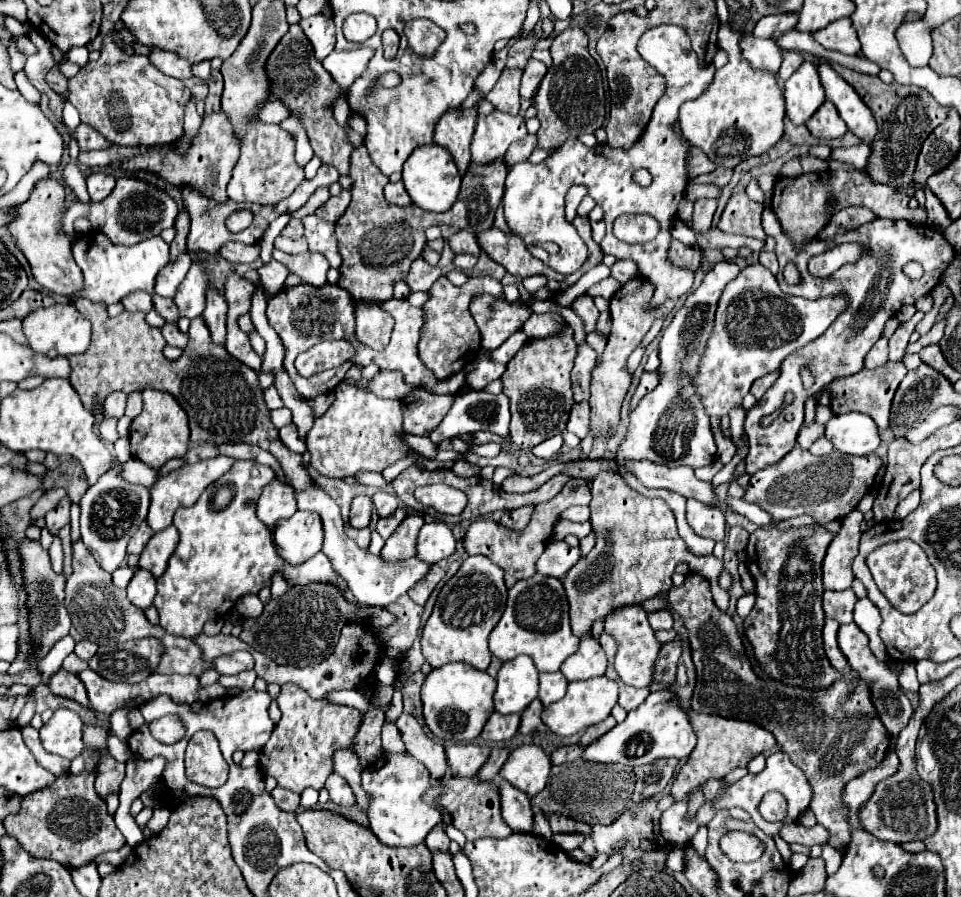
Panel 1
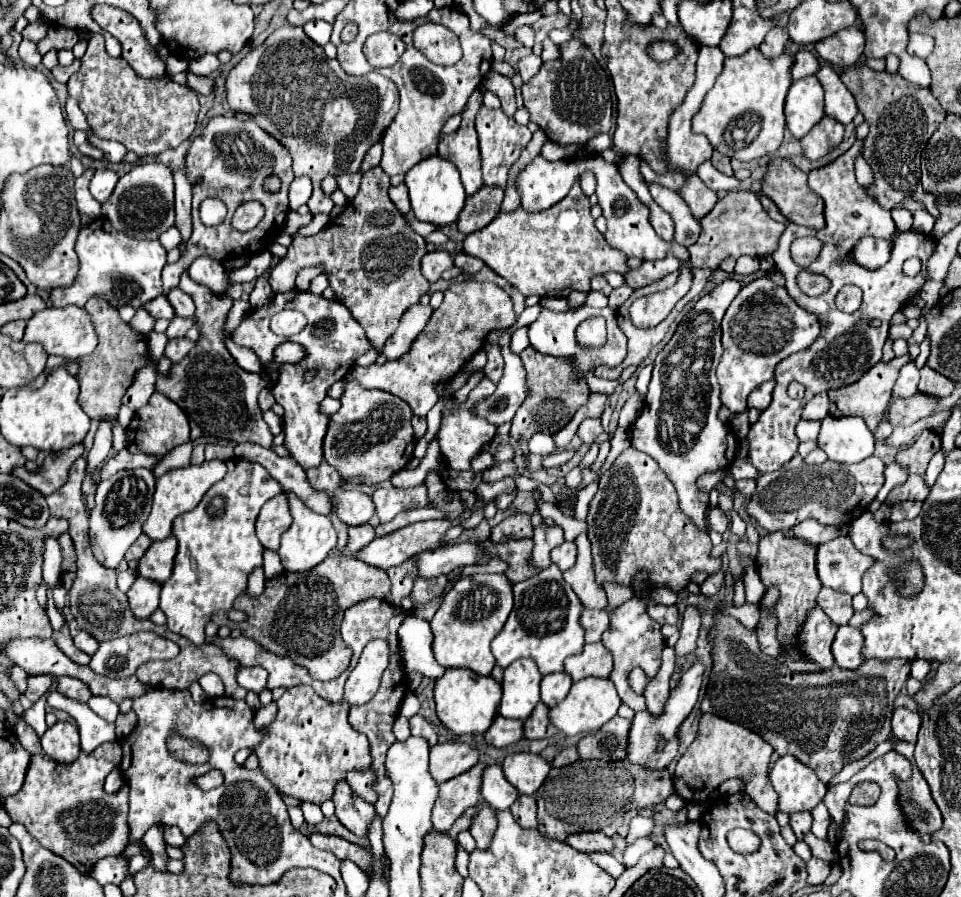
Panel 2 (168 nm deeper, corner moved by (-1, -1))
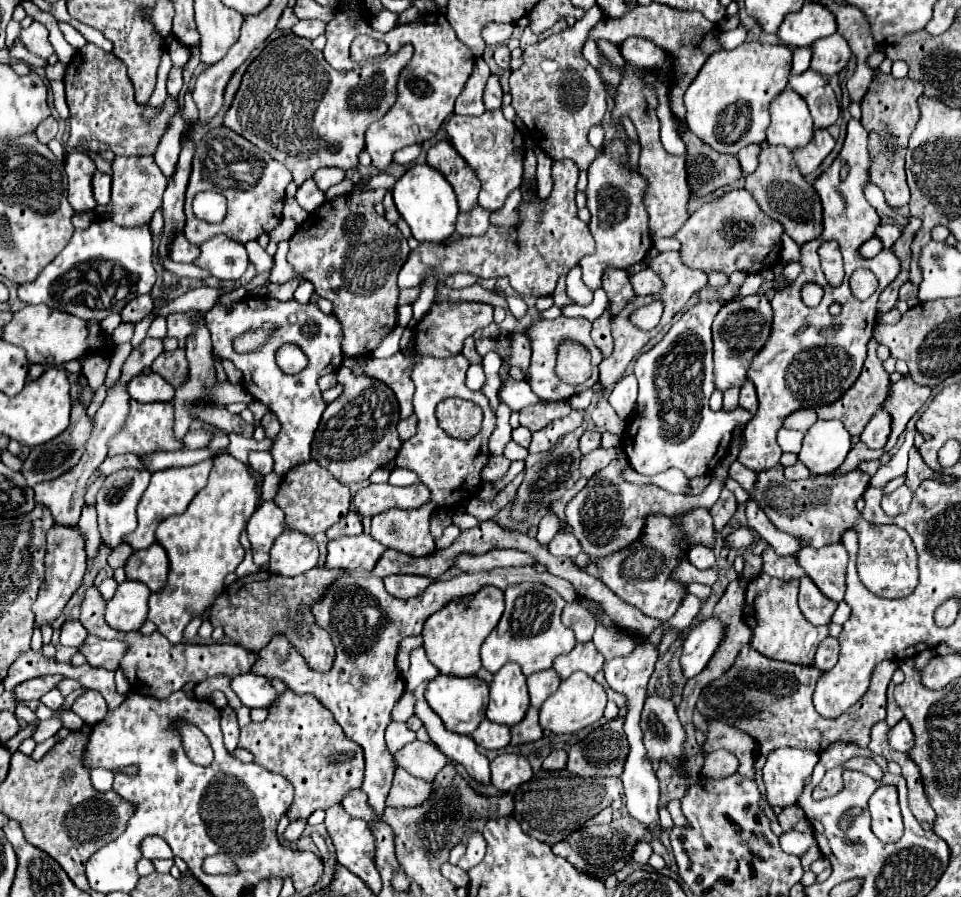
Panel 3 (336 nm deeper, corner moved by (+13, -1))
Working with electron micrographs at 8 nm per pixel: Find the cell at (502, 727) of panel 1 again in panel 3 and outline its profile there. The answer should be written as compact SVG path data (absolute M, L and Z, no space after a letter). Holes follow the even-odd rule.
M484 718L480 722L480 726L470 736L484 750L498 750L498 748L508 746L508 742L510 742L510 728L504 726L504 724L496 724L496 722L490 722L488 718Z

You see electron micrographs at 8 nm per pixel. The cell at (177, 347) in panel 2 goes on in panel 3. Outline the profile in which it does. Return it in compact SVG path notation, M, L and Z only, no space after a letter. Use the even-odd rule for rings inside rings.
M176 348L172 352L162 352L150 366L154 372L158 372L162 378L166 378L174 388L182 386L188 374L188 362L182 348Z

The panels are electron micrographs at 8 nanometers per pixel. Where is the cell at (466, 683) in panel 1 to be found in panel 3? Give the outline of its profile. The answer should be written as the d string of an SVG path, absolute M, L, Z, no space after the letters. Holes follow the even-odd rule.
M438 674L434 680L428 682L426 688L426 702L440 716L442 724L456 734L472 734L478 724L486 718L486 704L488 704L488 684L480 678L460 678L460 676L446 676Z

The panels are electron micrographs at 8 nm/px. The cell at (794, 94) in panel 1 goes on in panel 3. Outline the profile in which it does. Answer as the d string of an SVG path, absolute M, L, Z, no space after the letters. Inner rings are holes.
M784 88L770 104L772 124L768 128L766 144L782 144L786 148L798 148L810 142L814 124L806 102L792 88Z

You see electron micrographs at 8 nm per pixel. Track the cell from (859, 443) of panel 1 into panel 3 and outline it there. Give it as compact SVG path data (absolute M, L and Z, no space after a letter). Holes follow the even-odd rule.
M816 420L804 436L798 458L814 474L828 474L840 468L850 448L850 432L840 420Z

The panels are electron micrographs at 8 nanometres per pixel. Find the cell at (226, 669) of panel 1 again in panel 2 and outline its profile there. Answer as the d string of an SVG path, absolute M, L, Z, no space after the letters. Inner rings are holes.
M260 666L240 668L240 672L238 672L238 684L244 686L246 690L252 690L252 692L258 692L258 694L268 688L266 680L268 680L268 672Z

